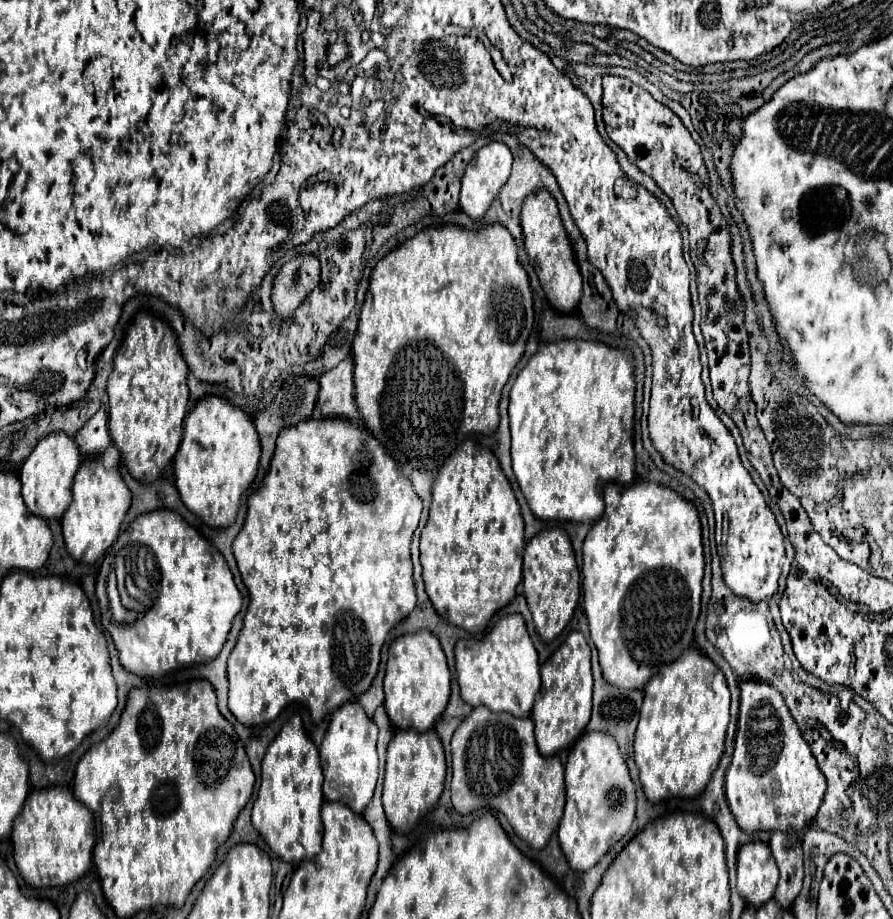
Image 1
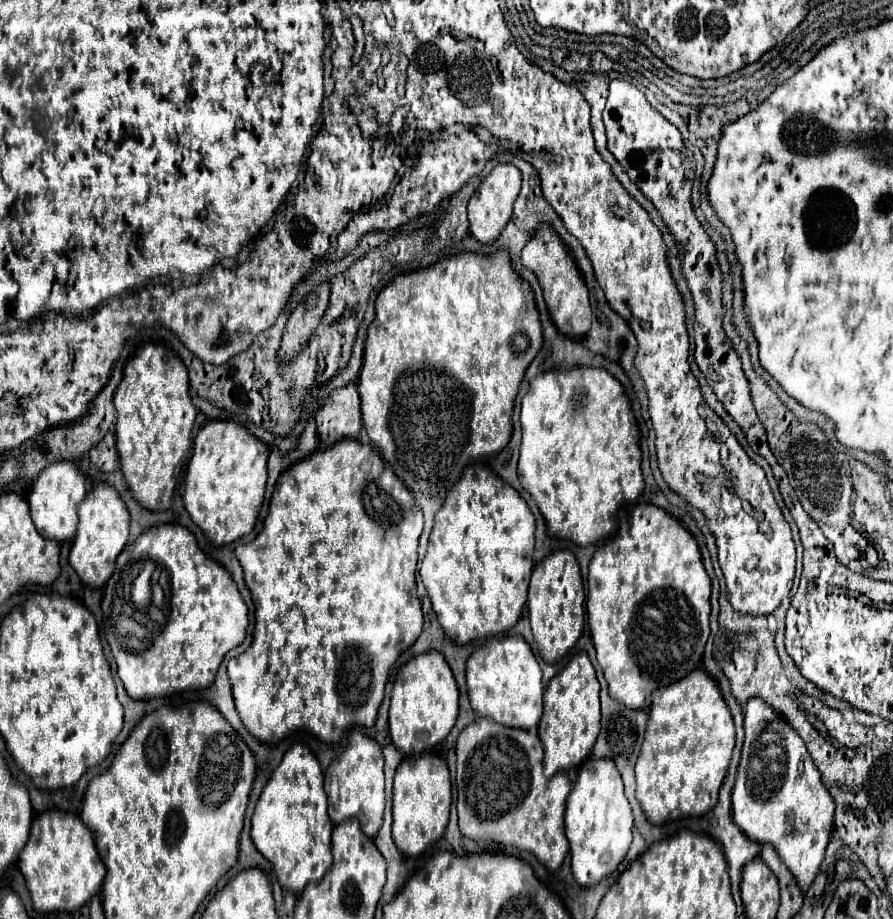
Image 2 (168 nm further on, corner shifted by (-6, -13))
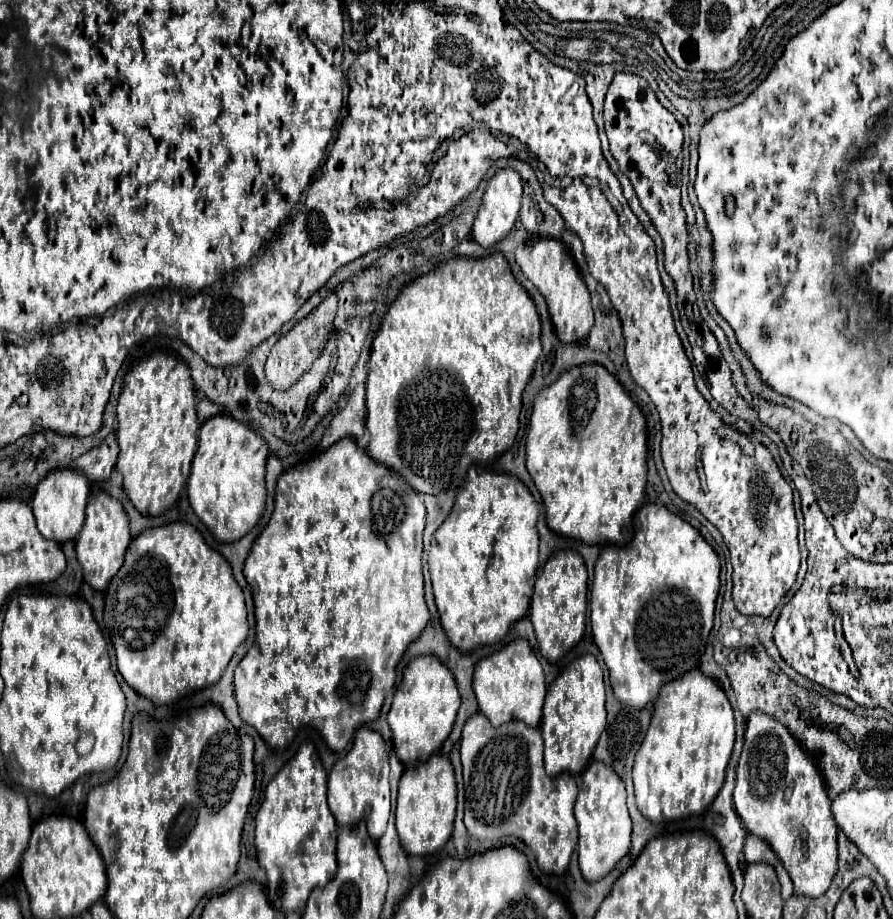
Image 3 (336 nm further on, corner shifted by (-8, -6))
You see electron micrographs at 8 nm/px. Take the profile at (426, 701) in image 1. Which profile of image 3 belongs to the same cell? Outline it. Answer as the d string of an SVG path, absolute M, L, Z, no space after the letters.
M435 656L413 658L403 672L403 680L397 686L393 706L389 710L389 726L399 760L405 764L413 764L417 760L423 762L439 750L453 728L459 706L461 696L451 670Z

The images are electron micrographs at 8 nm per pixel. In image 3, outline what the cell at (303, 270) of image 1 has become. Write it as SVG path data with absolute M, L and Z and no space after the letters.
M327 290L323 302L307 318L297 322L283 338L277 340L277 344L271 348L269 358L265 362L265 376L275 388L285 390L285 388L293 386L299 380L299 376L311 368L311 364L321 354L321 350L327 342L327 334L331 334L335 310L337 310L337 296L333 294L333 290Z

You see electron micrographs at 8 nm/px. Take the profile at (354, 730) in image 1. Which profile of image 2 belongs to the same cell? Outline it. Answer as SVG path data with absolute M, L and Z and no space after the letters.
M353 731L349 737L347 749L333 759L325 773L325 791L329 797L329 817L333 823L341 823L345 819L359 819L363 833L373 839L377 829L381 829L383 809L385 809L385 779L383 779L383 751L381 745L359 733Z

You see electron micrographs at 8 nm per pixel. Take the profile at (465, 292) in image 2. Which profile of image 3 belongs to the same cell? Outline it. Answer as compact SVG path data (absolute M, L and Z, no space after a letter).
M499 252L489 254L485 258L467 258L467 256L451 258L443 264L439 264L433 272L423 274L423 276L415 278L413 282L405 284L399 290L399 296L389 306L387 314L383 316L381 328L371 344L367 396L365 396L365 400L367 400L367 430L371 434L371 442L369 442L367 450L369 450L371 458L375 458L375 462L383 462L391 470L399 472L415 492L439 494L439 492L445 492L451 488L459 488L467 476L467 468L473 462L495 458L513 446L515 436L519 432L521 392L533 374L535 360L541 354L539 334L541 334L541 320L539 320L537 308L535 308L531 296L527 294L527 290L523 286L519 286L519 282L511 274L507 260Z

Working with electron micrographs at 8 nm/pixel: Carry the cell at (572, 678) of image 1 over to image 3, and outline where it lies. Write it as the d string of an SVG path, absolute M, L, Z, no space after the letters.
M583 654L571 662L557 680L547 690L547 700L543 706L541 732L545 740L545 770L549 776L559 776L561 772L579 774L591 762L593 748L605 728L605 686L603 670L593 654Z

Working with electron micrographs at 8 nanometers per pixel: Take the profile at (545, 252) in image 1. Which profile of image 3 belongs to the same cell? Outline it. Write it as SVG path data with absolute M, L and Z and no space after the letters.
M533 238L525 244L521 244L517 248L515 256L517 256L517 262L519 262L523 274L543 294L559 340L565 344L583 342L593 326L591 296L589 296L589 290L587 290L587 286L575 266L575 260L571 258L571 254L563 246L563 242L559 242L555 238Z

